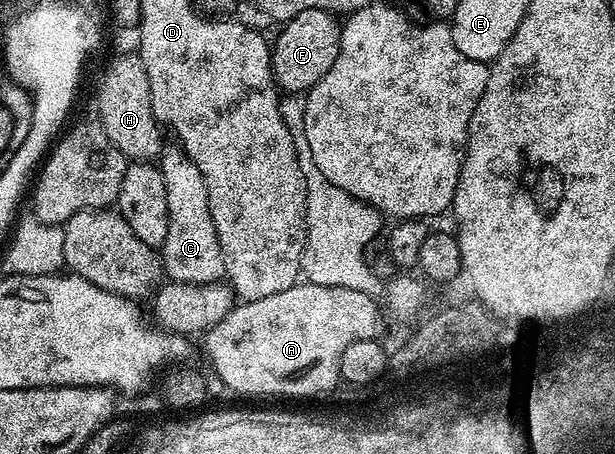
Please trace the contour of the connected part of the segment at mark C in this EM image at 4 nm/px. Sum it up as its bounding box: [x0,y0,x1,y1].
[160,145,226,283]

